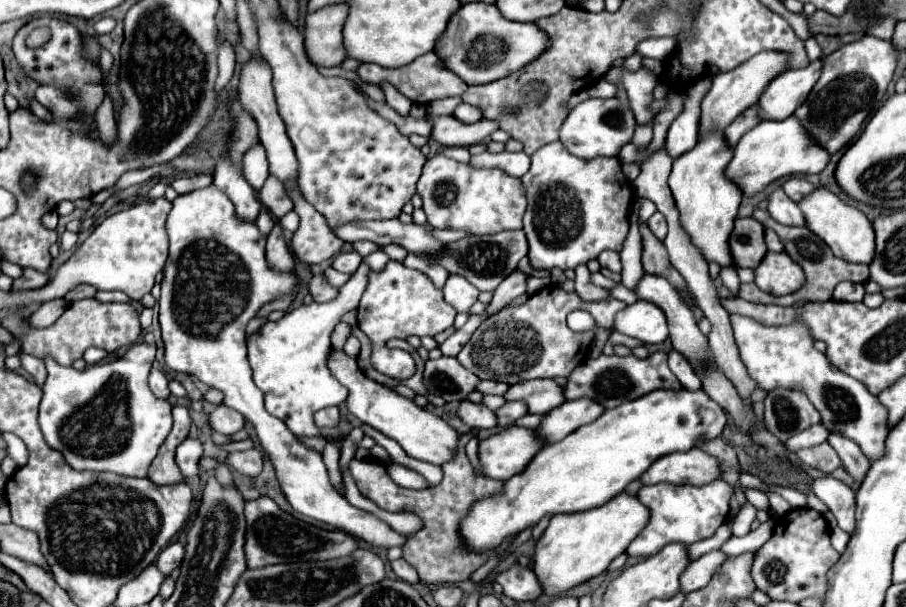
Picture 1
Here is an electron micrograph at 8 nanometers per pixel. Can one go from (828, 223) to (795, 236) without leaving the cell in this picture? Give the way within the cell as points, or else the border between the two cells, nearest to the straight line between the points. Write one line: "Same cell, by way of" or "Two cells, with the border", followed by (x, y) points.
Two cells, with the border (806, 226), (820, 237), (822, 241), (825, 241), (826, 245), (830, 246), (832, 253), (837, 258), (844, 260)

